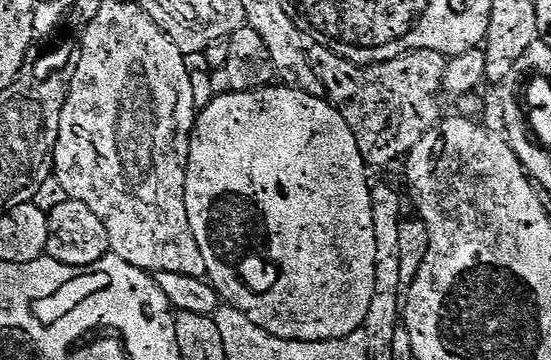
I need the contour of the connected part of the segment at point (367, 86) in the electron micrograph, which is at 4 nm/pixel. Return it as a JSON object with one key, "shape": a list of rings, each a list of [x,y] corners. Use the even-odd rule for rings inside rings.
{"shape":[[[312,44],[307,58],[327,92],[326,100],[345,119],[364,162],[368,166],[387,165],[406,158],[411,148],[441,120],[439,97],[448,58],[437,51],[414,49],[397,59],[376,65],[355,65],[329,47]]]}

